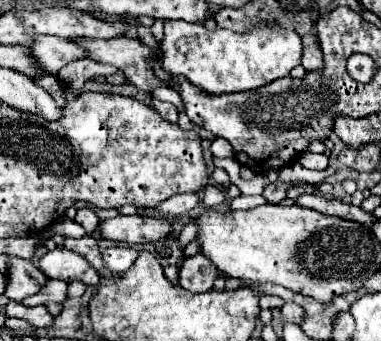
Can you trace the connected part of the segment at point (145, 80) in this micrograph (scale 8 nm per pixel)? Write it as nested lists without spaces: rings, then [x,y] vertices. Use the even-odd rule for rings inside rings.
[[[81,37],[81,39],[75,39],[75,43],[83,51],[87,51],[89,59],[93,59],[95,63],[117,67],[135,87],[147,93],[157,85],[165,85],[153,75],[151,65],[147,63],[147,57],[159,51],[153,51],[141,45],[137,39],[127,39],[127,37],[85,39]]]

